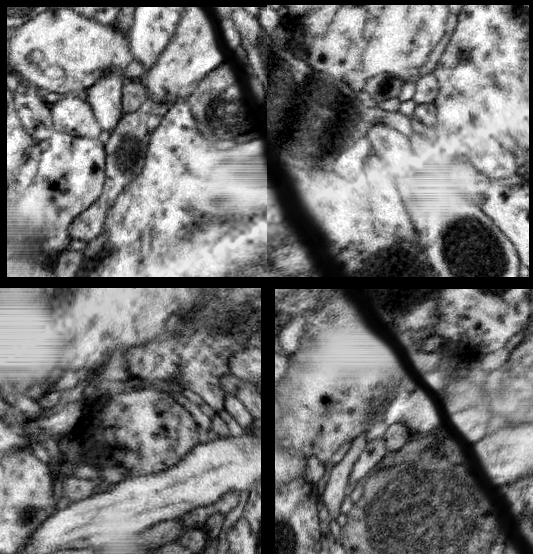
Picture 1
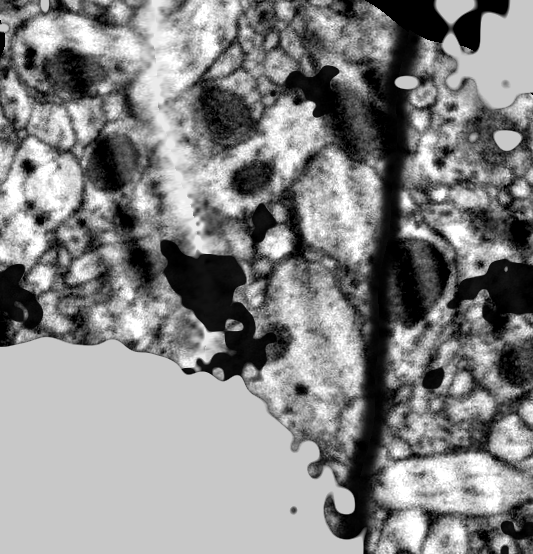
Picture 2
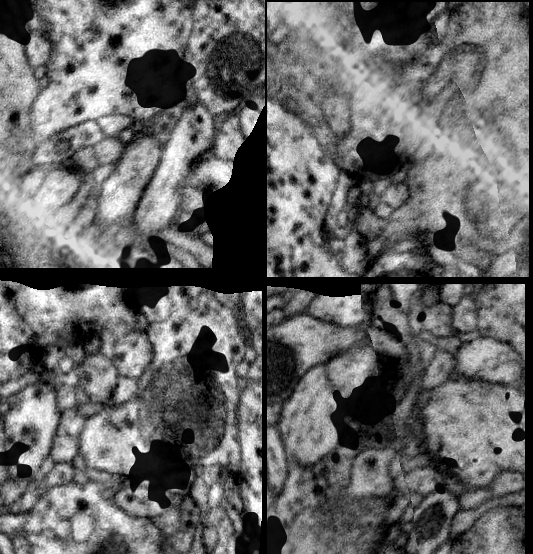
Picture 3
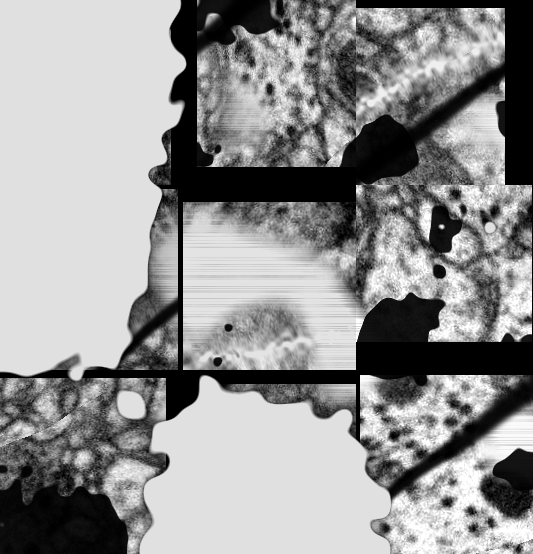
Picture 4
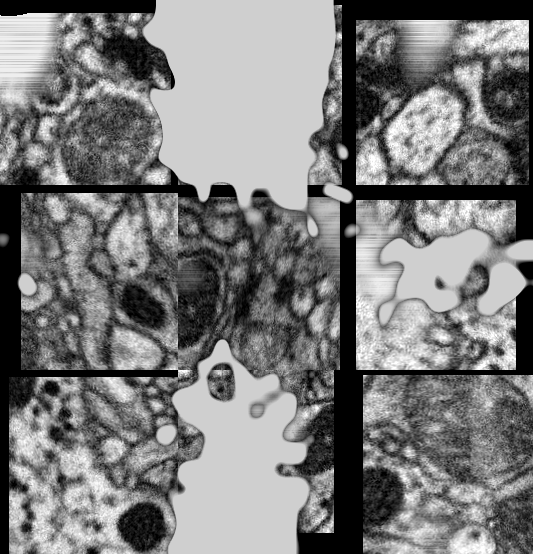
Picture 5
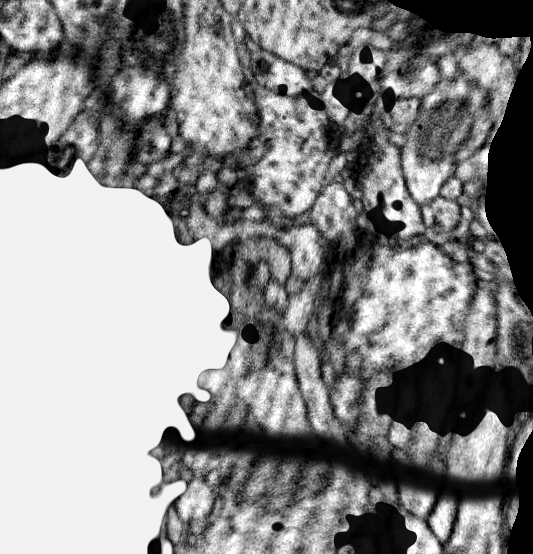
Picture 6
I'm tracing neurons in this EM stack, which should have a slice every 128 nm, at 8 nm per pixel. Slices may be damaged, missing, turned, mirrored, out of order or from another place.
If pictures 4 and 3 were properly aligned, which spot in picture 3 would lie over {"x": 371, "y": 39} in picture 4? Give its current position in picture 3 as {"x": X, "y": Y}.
{"x": 446, "y": 476}

